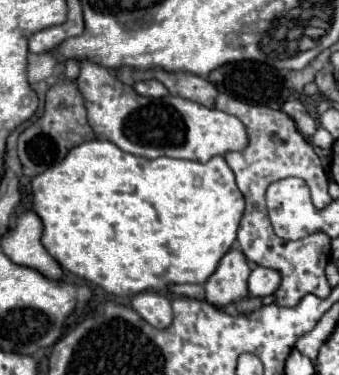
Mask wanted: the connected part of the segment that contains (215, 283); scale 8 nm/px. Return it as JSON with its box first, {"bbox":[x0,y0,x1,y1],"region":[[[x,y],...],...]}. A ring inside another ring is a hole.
{"bbox":[205,247,251,307],"region":[[[231,247],[219,261],[215,273],[205,283],[205,297],[211,305],[223,307],[227,303],[239,301],[249,295],[247,279],[251,275],[251,267],[243,253]]]}

